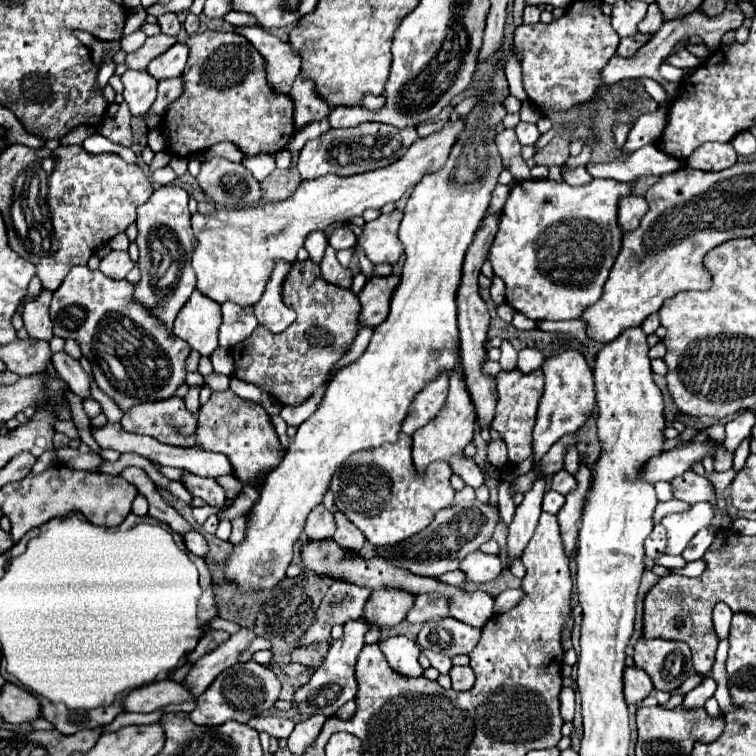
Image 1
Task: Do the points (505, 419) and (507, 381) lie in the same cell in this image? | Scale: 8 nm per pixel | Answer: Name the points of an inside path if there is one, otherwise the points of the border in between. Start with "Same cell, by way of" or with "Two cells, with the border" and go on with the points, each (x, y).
Same cell, by way of (507, 400)

